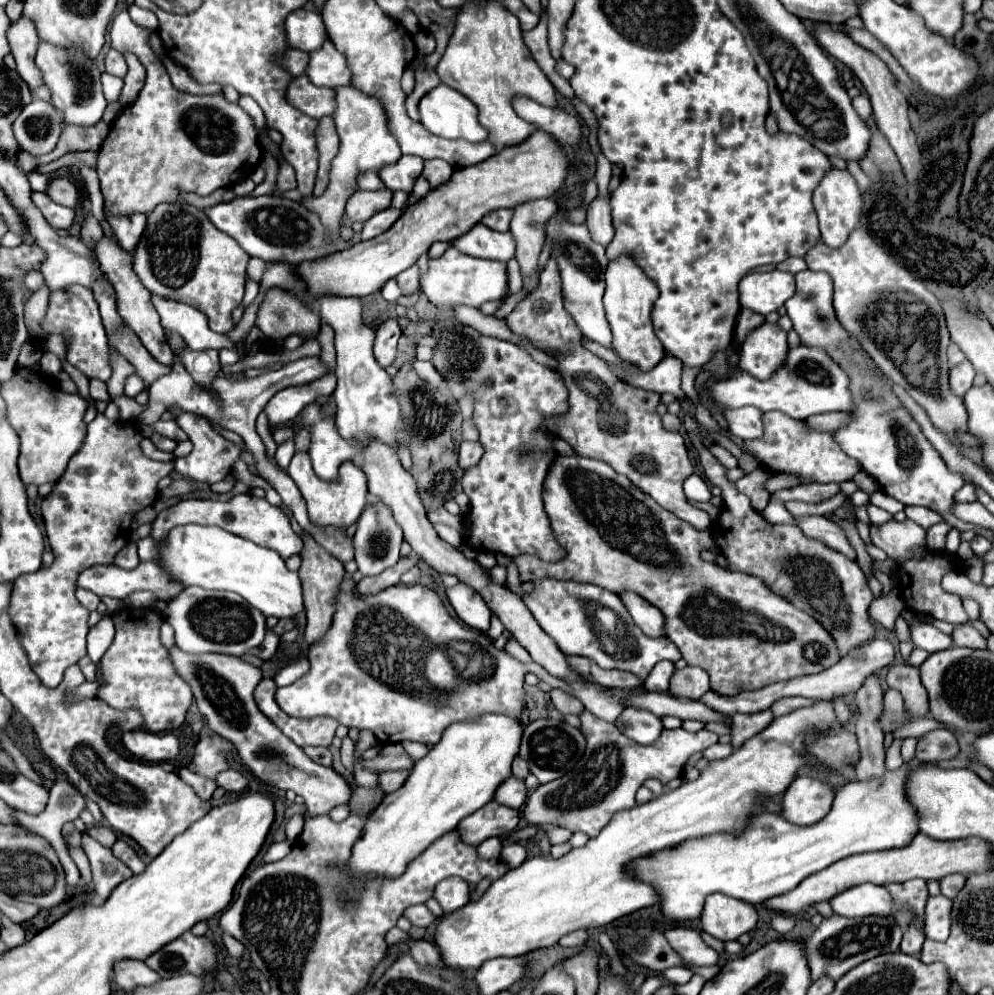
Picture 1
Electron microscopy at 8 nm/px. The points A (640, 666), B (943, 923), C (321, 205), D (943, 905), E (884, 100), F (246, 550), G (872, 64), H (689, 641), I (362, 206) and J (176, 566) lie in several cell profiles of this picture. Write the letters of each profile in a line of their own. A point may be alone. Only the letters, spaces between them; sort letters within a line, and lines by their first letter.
A
B D
C
E G
F J
H
I

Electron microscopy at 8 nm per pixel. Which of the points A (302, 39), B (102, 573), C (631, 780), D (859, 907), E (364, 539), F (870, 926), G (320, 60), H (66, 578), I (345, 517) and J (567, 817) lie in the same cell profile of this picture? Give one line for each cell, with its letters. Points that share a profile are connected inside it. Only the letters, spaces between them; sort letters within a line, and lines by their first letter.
A
B
C J
D
E
F
G
H
I

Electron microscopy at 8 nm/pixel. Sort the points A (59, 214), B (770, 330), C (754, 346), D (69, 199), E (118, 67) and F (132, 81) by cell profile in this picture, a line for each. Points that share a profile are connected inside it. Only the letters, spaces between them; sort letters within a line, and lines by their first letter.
A
B C
D
E
F

